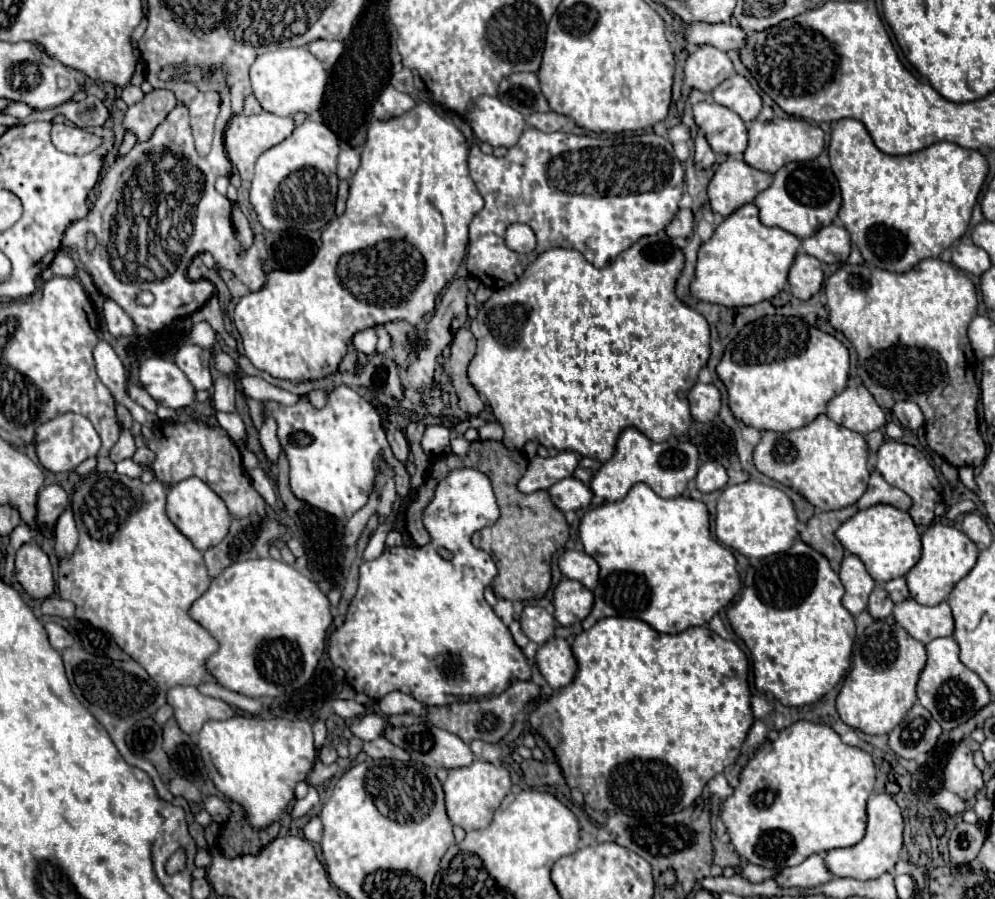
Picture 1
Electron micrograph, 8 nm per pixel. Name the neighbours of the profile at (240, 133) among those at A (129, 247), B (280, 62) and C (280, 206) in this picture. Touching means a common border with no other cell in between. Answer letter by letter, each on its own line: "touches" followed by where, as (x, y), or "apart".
A: touches (226, 150)
B: touches (276, 114)
C: touches (268, 149)

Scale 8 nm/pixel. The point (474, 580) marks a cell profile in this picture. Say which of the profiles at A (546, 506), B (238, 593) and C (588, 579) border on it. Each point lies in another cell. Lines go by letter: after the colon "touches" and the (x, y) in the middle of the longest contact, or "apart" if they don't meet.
A: touches (491, 525)
B: touches (326, 642)
C: apart

